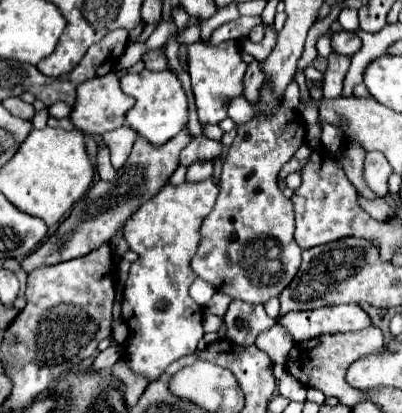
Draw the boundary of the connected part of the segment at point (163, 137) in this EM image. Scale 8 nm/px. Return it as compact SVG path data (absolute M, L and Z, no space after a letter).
M147 71L141 73L125 73L121 77L123 93L135 97L133 109L127 113L127 125L135 129L143 139L151 141L153 145L161 145L175 137L189 121L189 103L185 89L179 77L173 71Z

